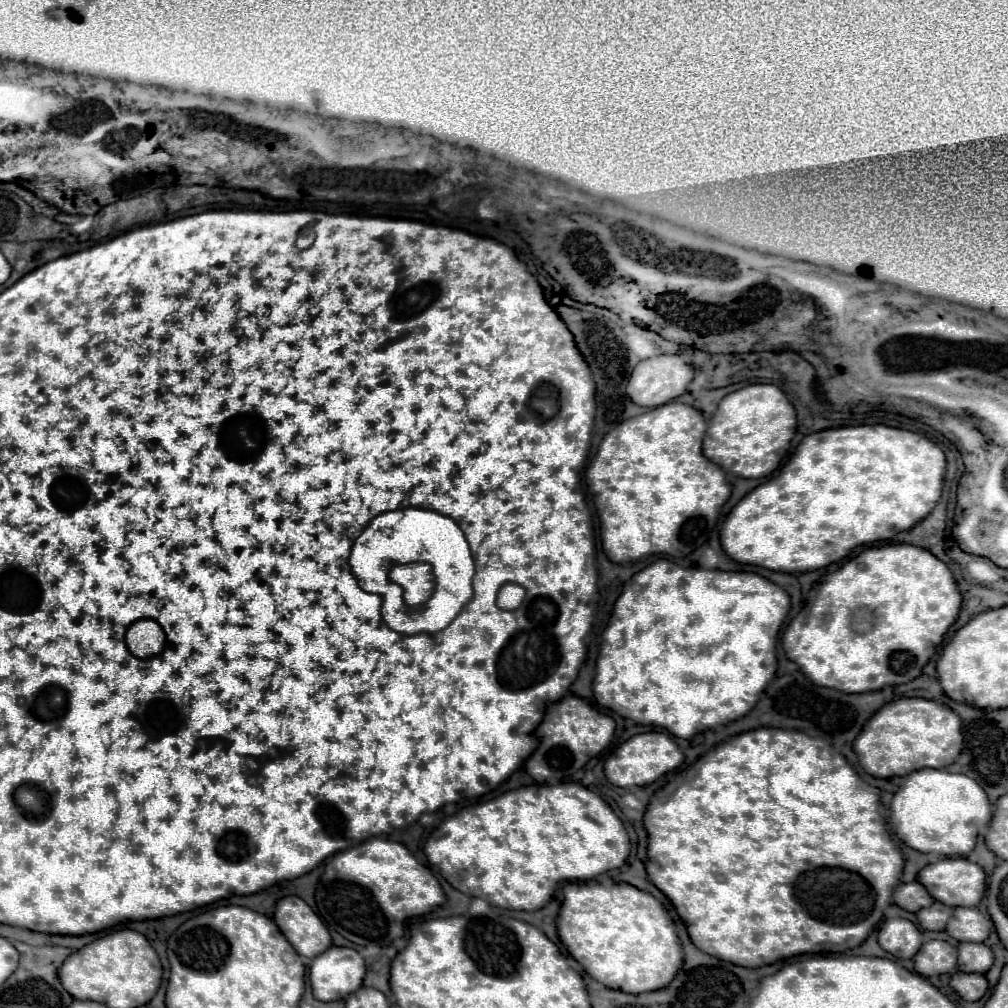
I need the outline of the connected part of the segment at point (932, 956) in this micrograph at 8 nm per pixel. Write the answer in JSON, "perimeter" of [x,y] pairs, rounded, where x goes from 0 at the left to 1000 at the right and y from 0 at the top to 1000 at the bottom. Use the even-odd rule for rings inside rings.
{"perimeter":[[[921,933],[913,944],[907,948],[907,960],[915,968],[946,966],[950,944],[937,933]]]}

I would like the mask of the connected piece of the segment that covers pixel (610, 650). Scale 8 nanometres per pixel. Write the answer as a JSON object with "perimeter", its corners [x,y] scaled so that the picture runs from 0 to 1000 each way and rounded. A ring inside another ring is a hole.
{"perimeter":[[[651,556],[619,579],[609,599],[591,655],[591,696],[617,712],[663,724],[673,732],[687,732],[696,724],[732,714],[748,702],[768,672],[770,631],[782,605],[784,591],[758,571],[677,563],[665,556]]]}

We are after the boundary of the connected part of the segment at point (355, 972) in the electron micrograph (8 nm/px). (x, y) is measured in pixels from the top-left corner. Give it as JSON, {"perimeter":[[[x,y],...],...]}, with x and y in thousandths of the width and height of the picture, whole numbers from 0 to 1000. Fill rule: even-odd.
{"perimeter":[[[327,938],[308,958],[308,978],[313,992],[341,992],[359,978],[363,966],[361,950],[351,940]]]}

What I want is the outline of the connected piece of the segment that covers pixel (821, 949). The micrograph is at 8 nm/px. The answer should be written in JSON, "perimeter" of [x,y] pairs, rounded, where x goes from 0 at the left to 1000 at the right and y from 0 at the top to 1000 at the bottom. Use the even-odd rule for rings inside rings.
{"perimeter":[[[755,721],[738,728],[724,732],[722,736],[714,738],[700,750],[692,752],[681,764],[673,766],[665,778],[655,782],[639,808],[639,819],[643,823],[643,869],[653,883],[657,883],[665,895],[669,897],[673,909],[679,913],[685,933],[700,946],[710,948],[714,952],[738,958],[738,960],[754,960],[766,956],[770,952],[786,950],[792,946],[829,946],[839,944],[843,940],[853,938],[869,915],[875,913],[877,901],[883,895],[883,889],[893,875],[893,867],[897,861],[897,853],[889,837],[883,833],[879,815],[871,804],[873,800],[873,784],[859,778],[849,764],[839,756],[835,748],[831,748],[817,732],[806,732],[793,724],[780,722]]]}

